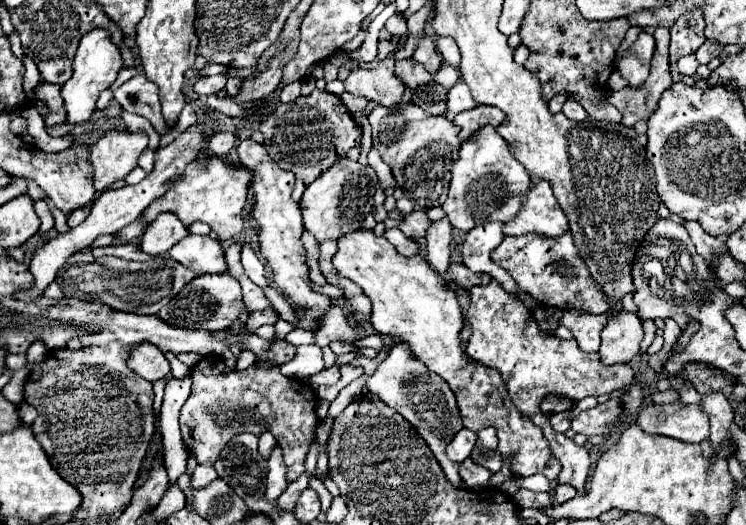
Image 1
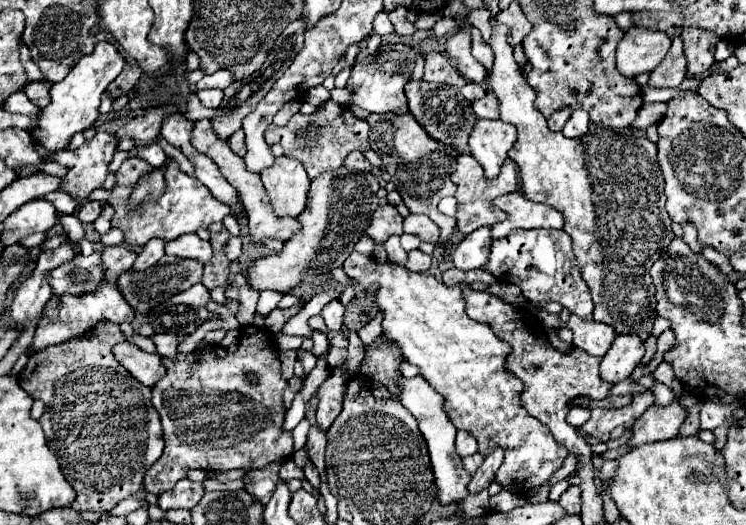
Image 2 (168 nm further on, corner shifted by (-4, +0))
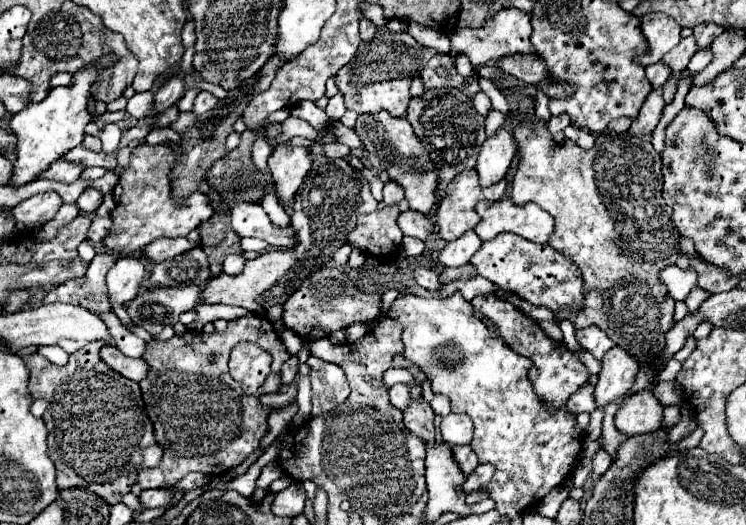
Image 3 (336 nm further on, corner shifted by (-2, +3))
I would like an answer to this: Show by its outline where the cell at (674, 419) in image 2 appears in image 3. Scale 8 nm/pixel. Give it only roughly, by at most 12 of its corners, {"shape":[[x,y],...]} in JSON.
{"shape":[[649,388],[629,394],[615,414],[625,436],[653,432],[663,406]]}

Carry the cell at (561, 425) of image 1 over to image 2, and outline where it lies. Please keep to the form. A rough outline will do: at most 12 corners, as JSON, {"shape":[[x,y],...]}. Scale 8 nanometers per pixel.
{"shape":[[573,407],[567,415],[571,427],[581,427],[589,419],[589,409]]}

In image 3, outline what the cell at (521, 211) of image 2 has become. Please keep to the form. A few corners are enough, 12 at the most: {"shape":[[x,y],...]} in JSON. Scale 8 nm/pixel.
{"shape":[[509,198],[475,206],[481,240],[511,232],[547,244],[553,218]]}

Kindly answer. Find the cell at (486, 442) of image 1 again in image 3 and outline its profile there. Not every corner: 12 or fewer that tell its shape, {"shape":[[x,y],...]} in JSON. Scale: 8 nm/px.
{"shape":[[481,464],[465,478],[463,492],[479,490],[495,468]]}

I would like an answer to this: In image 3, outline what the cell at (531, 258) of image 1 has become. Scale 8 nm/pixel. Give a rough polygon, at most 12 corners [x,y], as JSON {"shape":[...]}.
{"shape":[[499,234],[469,260],[519,298],[581,308],[581,272],[561,252]]}

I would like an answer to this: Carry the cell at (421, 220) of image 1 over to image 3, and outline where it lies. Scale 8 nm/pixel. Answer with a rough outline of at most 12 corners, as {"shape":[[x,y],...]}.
{"shape":[[401,212],[397,224],[405,236],[425,240],[435,228],[427,214]]}

